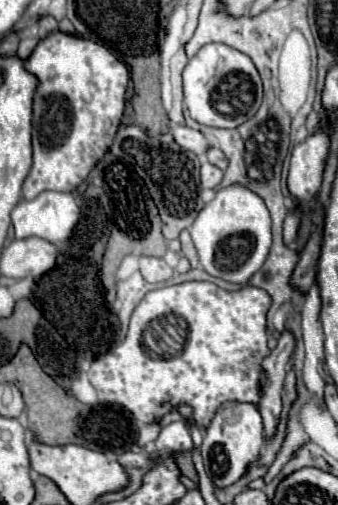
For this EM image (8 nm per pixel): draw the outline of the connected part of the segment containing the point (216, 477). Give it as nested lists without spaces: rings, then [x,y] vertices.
[[[225,402],[217,410],[215,418],[211,420],[211,424],[205,432],[205,438],[203,438],[203,446],[201,446],[205,472],[207,472],[209,480],[217,488],[227,488],[227,486],[239,482],[243,478],[243,474],[247,472],[247,468],[259,460],[263,442],[265,442],[265,436],[263,436],[263,424],[261,424],[259,410],[253,404]]]

